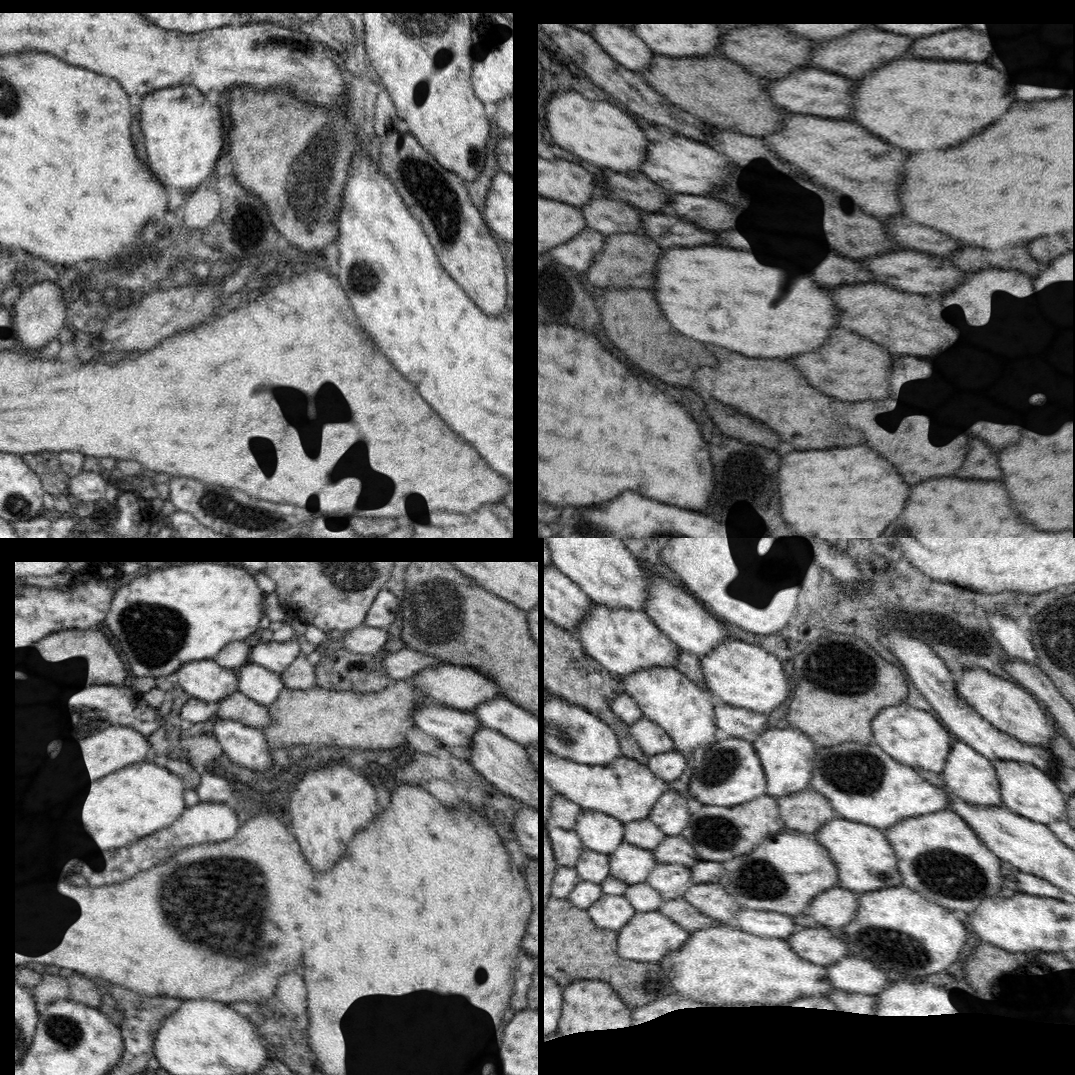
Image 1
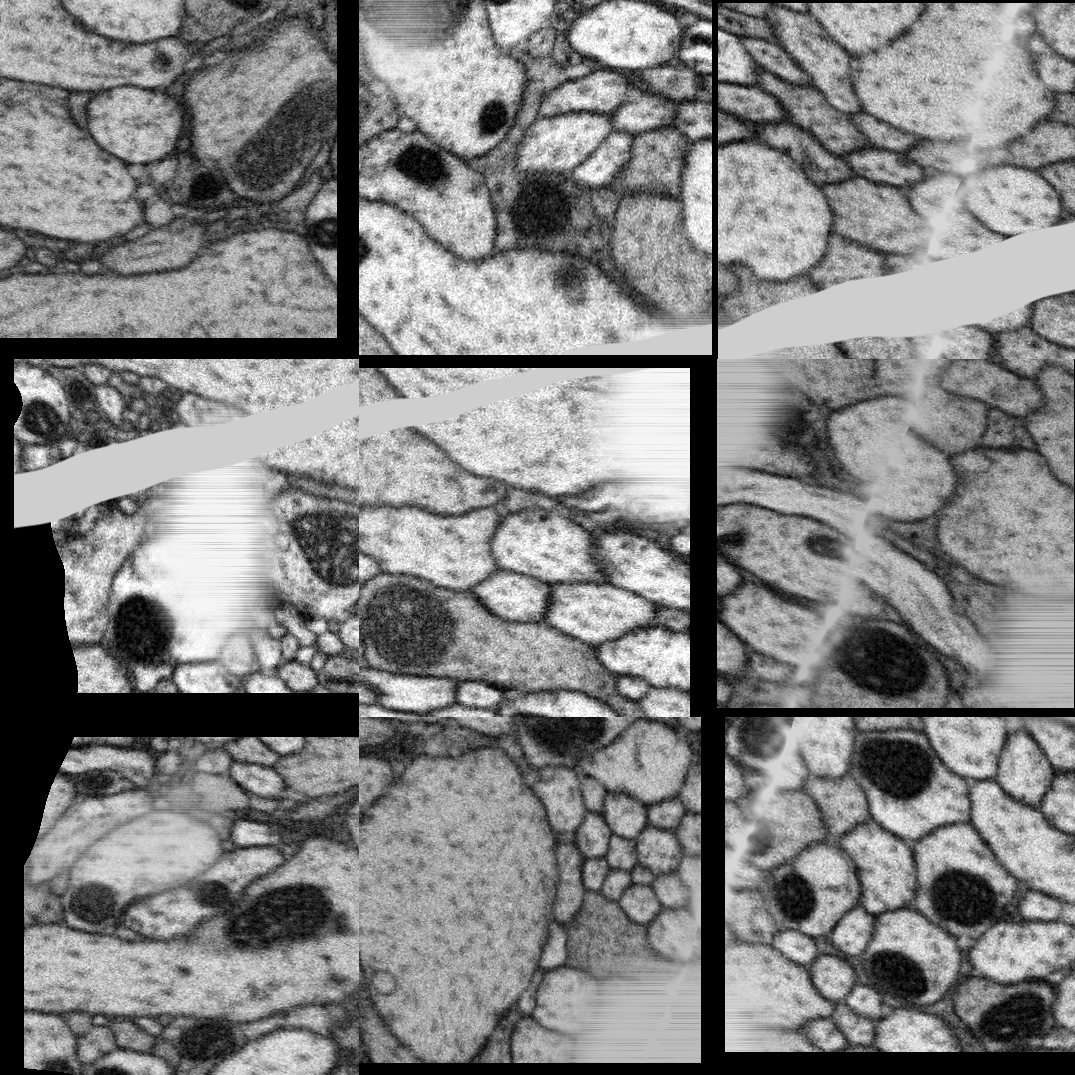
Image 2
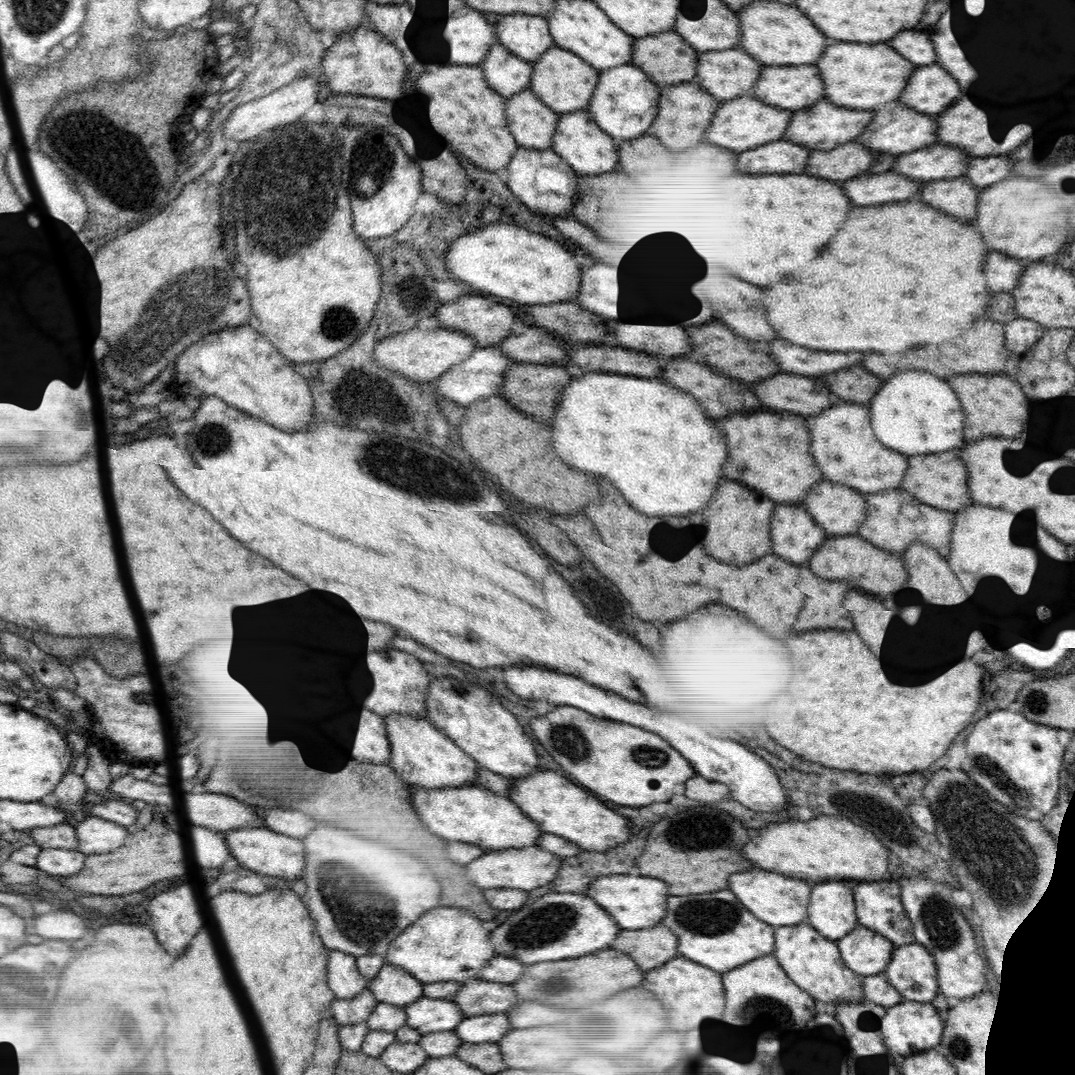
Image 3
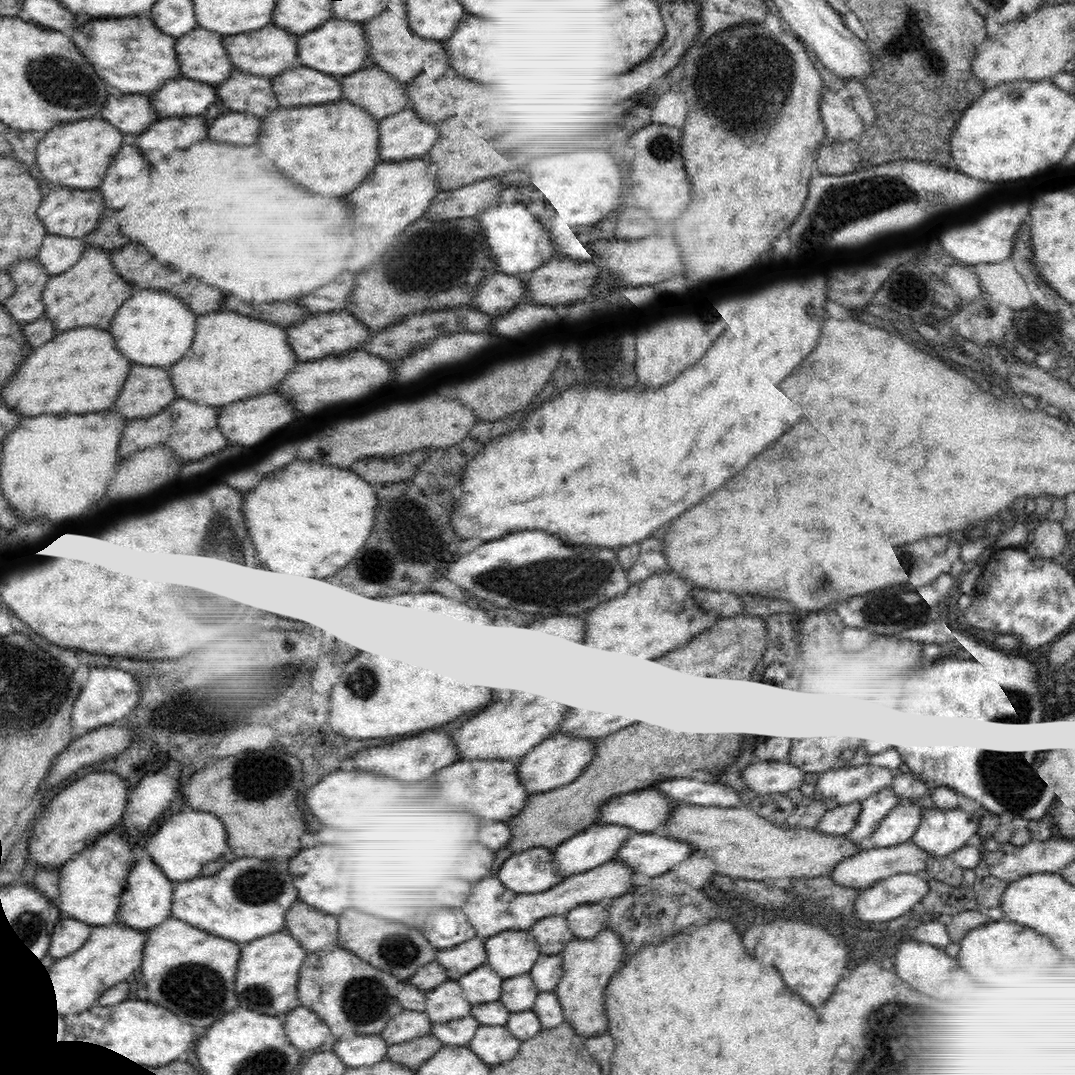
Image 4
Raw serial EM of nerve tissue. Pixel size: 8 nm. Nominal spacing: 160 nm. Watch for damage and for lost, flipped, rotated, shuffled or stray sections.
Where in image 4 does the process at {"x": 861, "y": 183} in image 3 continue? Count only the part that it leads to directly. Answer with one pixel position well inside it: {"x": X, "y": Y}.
{"x": 239, "y": 129}

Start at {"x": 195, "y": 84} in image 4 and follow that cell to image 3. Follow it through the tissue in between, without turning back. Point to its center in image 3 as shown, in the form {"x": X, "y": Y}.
{"x": 938, "y": 164}

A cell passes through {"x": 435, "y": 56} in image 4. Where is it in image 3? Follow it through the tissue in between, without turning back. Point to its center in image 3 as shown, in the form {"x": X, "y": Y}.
{"x": 645, "y": 161}

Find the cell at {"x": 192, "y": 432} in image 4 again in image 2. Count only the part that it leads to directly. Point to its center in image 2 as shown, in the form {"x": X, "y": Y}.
{"x": 1023, "y": 358}

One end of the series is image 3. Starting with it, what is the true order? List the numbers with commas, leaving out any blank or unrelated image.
3, 2, 1, 4

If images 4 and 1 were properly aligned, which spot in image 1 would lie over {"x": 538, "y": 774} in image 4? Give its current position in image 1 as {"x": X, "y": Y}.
{"x": 596, "y": 640}

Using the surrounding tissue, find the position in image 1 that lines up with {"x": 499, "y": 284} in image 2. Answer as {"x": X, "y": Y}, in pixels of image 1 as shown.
{"x": 504, "y": 317}

